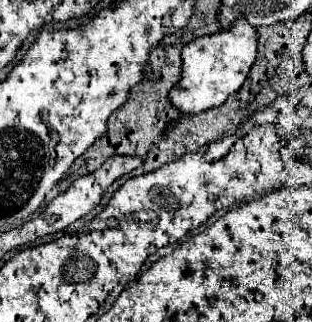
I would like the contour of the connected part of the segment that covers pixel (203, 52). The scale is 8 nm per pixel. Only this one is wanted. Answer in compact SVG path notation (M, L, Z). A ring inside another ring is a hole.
M242 19L234 21L232 27L226 31L194 39L182 49L182 77L168 93L170 103L182 115L198 115L212 107L222 105L228 95L232 95L236 89L242 87L250 71L250 65L254 63L254 57L256 57L256 31Z

